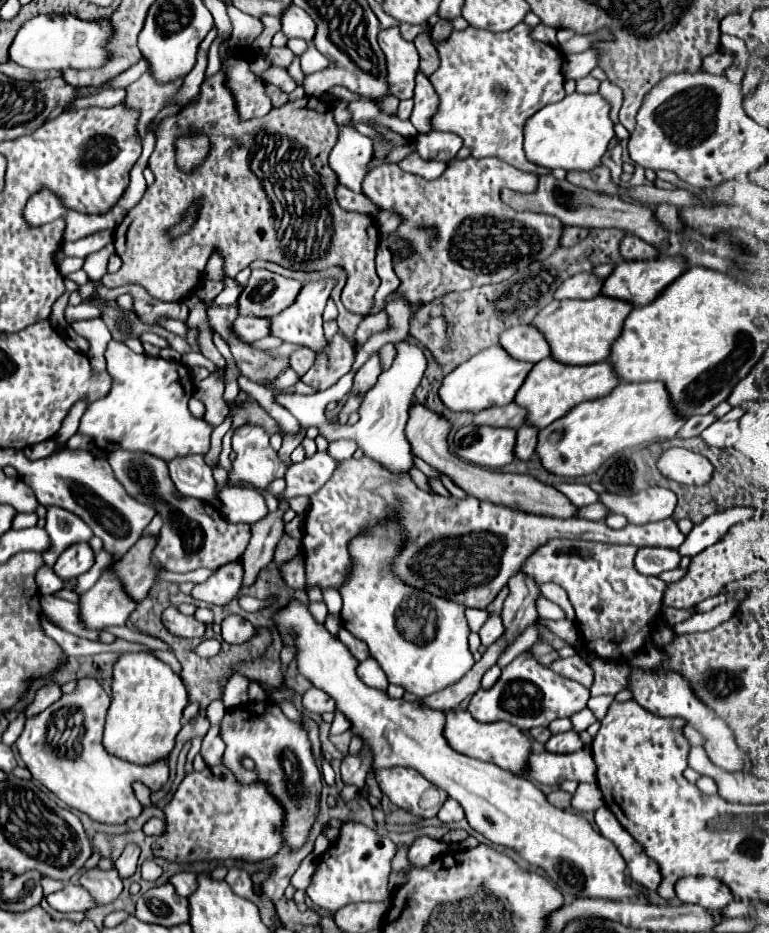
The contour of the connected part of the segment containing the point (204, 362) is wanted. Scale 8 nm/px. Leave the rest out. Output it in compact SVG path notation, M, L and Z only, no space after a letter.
M186 353L186 355L182 355L182 363L184 363L186 367L196 367L196 365L206 367L206 369L210 369L210 373L216 371L216 365L210 363L210 361L208 361L204 355L200 355L200 353Z

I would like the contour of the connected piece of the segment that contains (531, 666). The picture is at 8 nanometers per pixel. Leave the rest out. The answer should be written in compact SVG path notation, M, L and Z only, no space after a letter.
M522 653L502 669L500 679L490 689L478 689L472 695L468 703L468 711L482 723L508 721L520 727L522 731L528 731L530 727L538 727L538 725L548 727L554 719L560 717L572 717L574 713L586 707L588 697L590 691L584 685L560 677L548 667L536 663L530 655Z

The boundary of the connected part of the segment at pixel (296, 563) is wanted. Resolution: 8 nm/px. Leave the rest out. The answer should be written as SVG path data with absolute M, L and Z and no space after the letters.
M296 555L290 563L278 565L278 569L280 569L280 573L282 573L284 583L286 583L290 589L298 589L298 591L304 591L304 589L306 589L304 559L302 559L300 555Z

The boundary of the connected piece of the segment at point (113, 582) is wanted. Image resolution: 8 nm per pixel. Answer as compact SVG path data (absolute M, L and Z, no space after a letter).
M106 569L96 585L80 597L78 615L86 629L102 631L112 625L124 625L136 603L128 599L120 581Z

